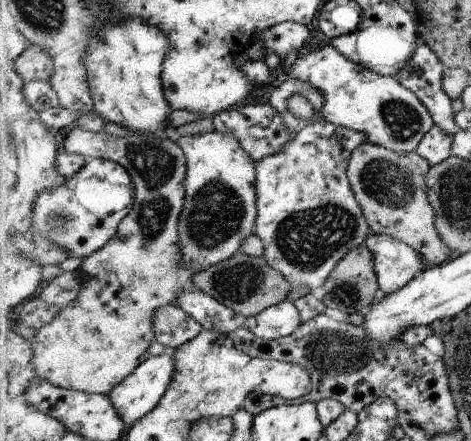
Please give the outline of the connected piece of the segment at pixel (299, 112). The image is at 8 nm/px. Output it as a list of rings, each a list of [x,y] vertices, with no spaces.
[[[327,45],[322,50],[310,52],[306,56],[292,57],[285,66],[285,78],[298,79],[304,83],[312,85],[318,89],[325,102],[321,105],[307,103],[307,100],[301,95],[294,94],[289,98],[289,111],[298,118],[307,119],[308,117],[313,121],[318,117],[338,125],[342,128],[347,128],[356,132],[364,133],[368,140],[366,143],[371,145],[378,145],[394,151],[395,153],[411,153],[416,151],[421,144],[421,140],[428,134],[430,128],[434,126],[432,114],[425,104],[422,104],[421,99],[417,93],[412,92],[404,86],[397,77],[390,75],[381,75],[372,72],[370,69],[364,68],[360,63],[355,63],[349,58],[342,56],[342,53],[335,49],[332,45]]]

